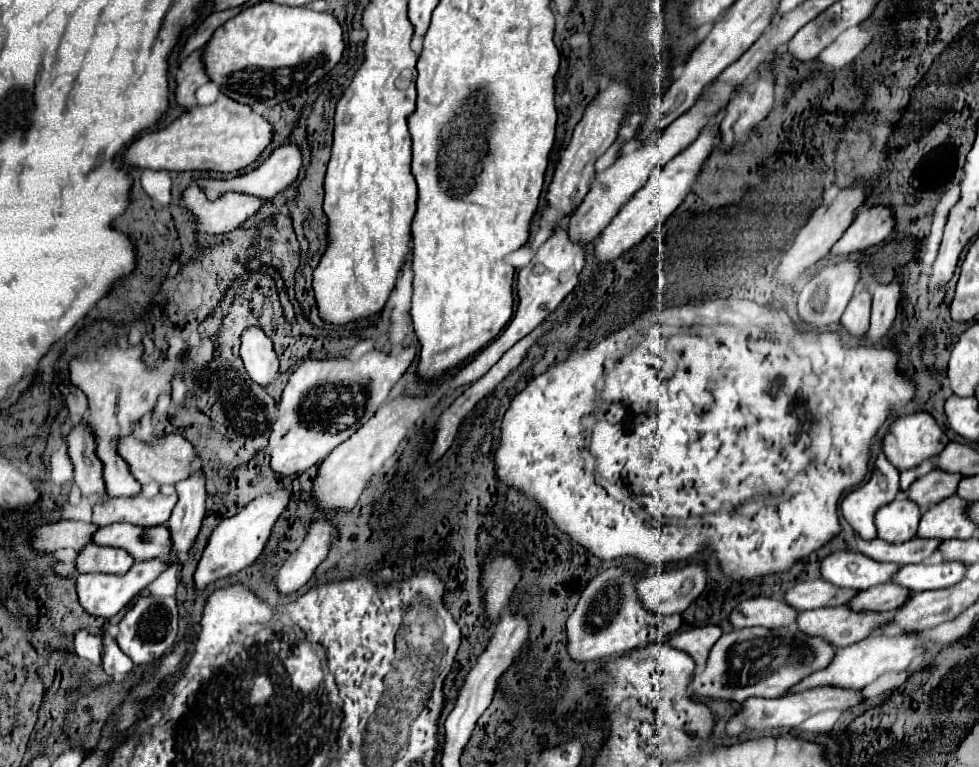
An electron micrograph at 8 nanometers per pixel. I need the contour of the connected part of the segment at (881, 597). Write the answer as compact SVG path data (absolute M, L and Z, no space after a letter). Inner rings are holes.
M882 583L874 585L862 591L856 591L856 595L846 603L850 611L876 611L876 613L890 613L902 599L906 599L908 591L904 587L898 587L894 583Z

